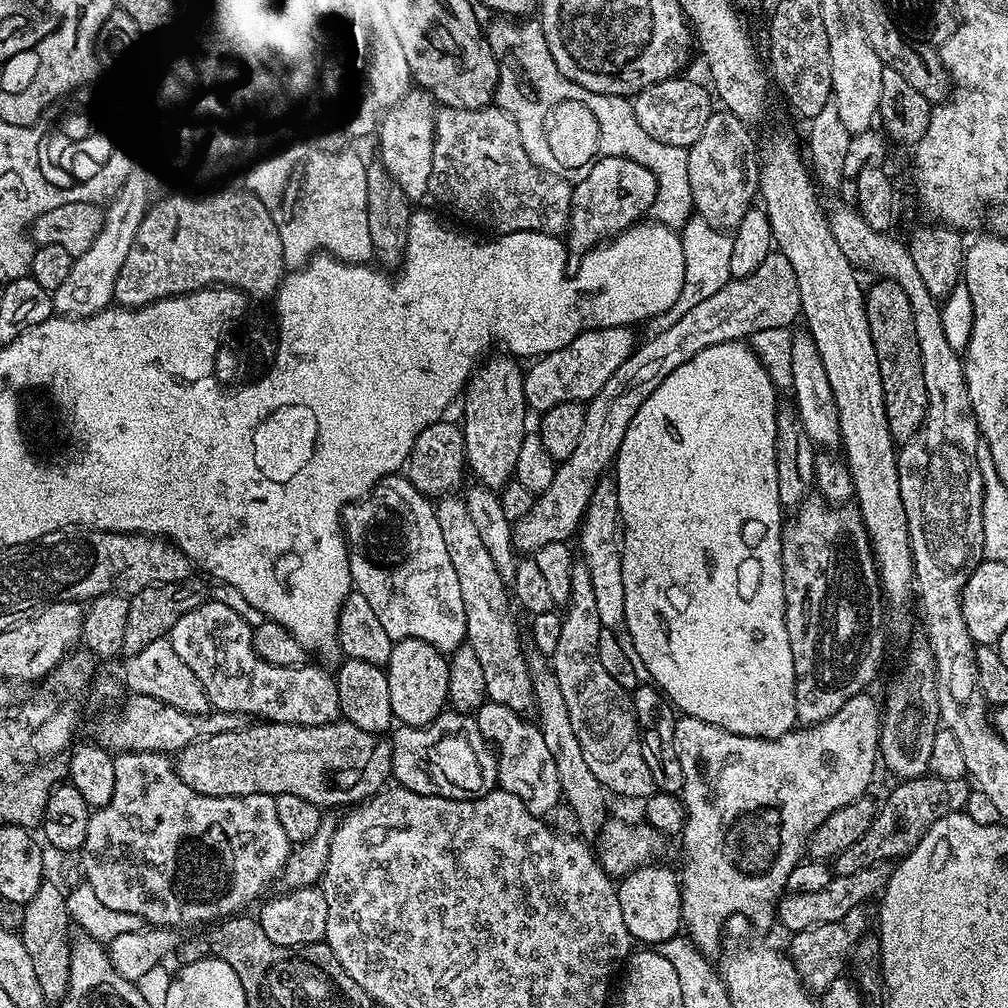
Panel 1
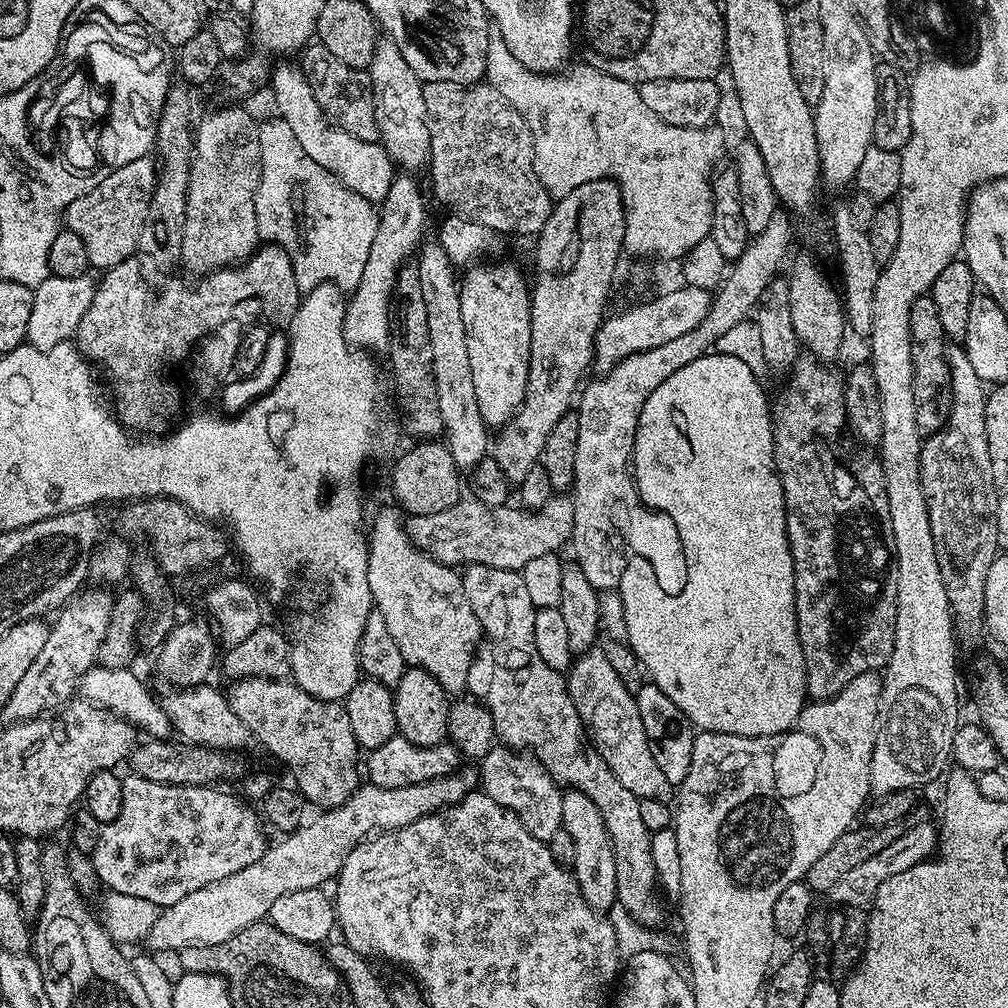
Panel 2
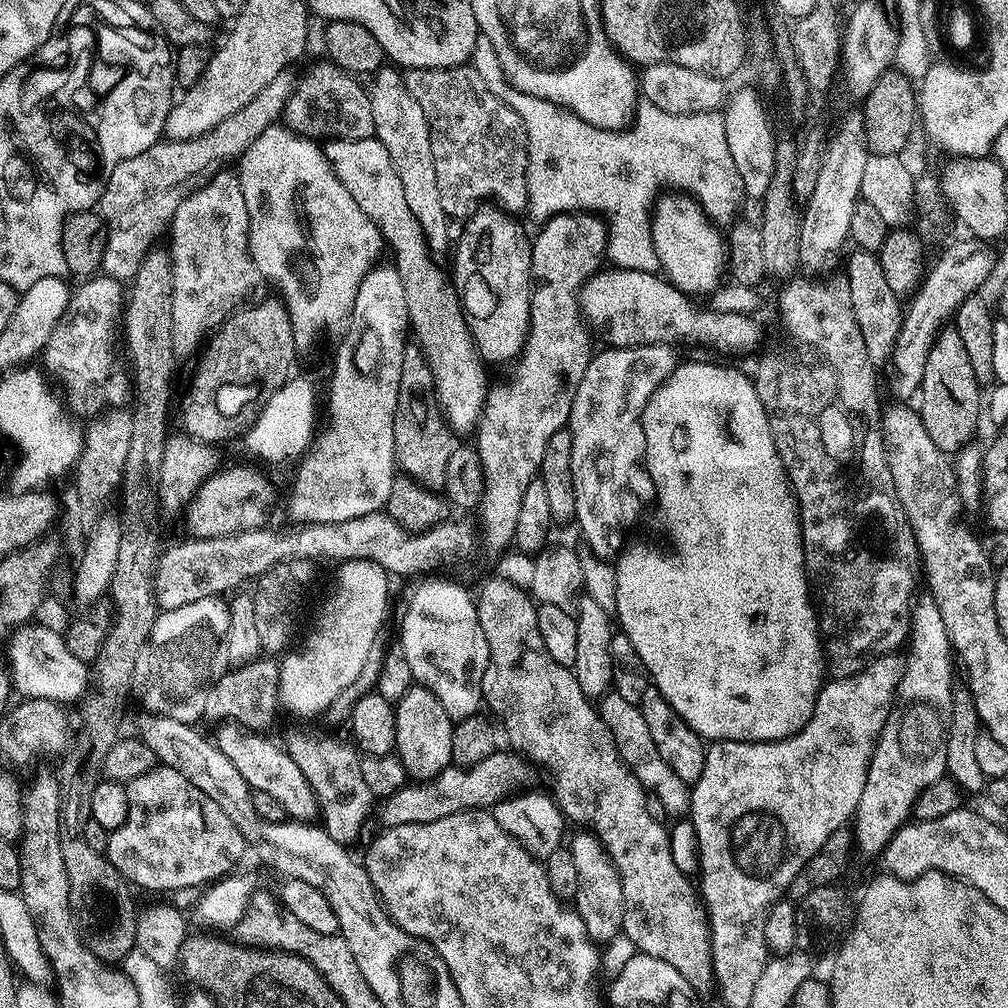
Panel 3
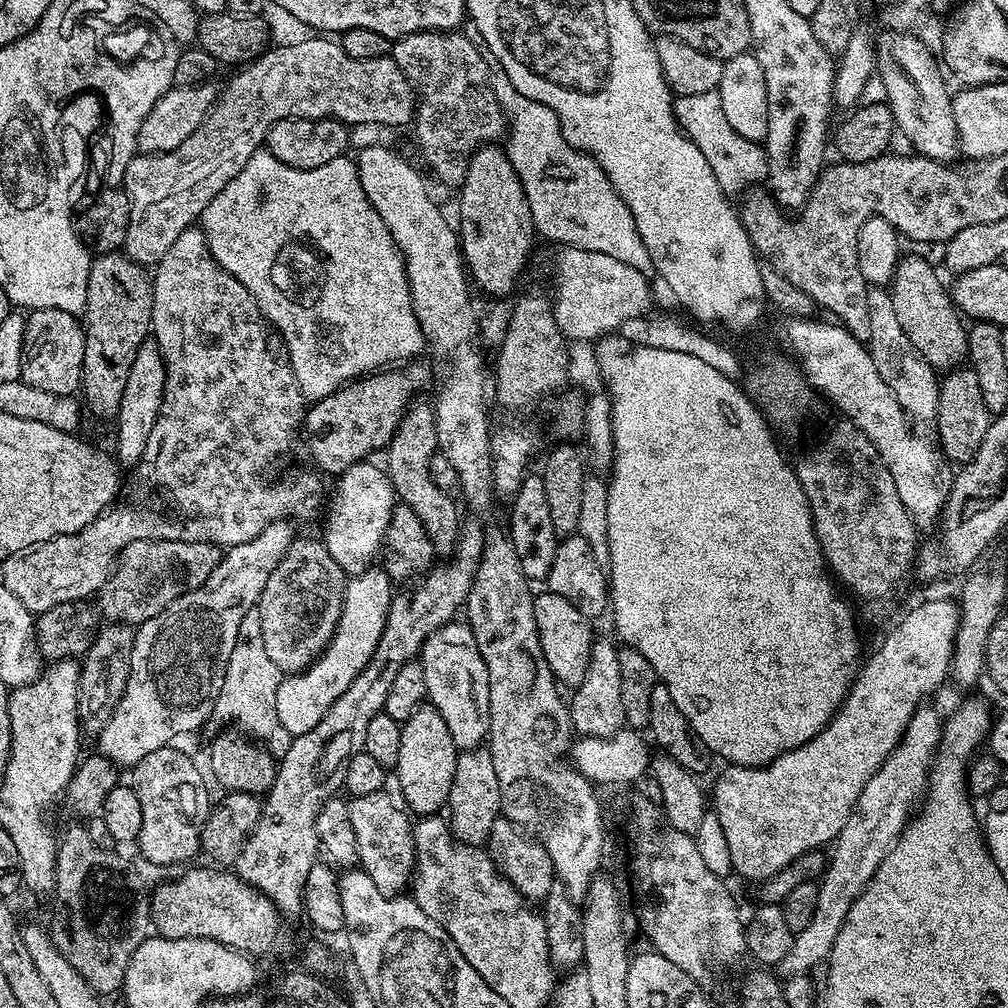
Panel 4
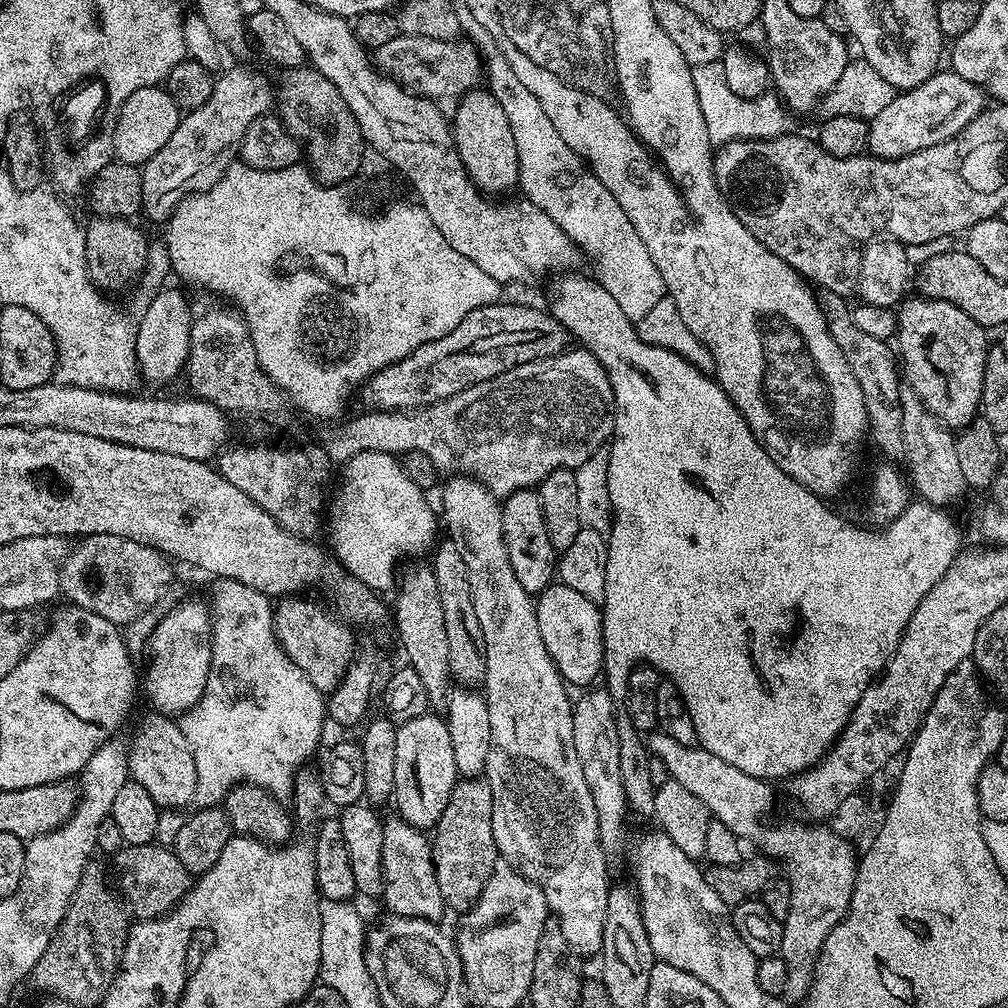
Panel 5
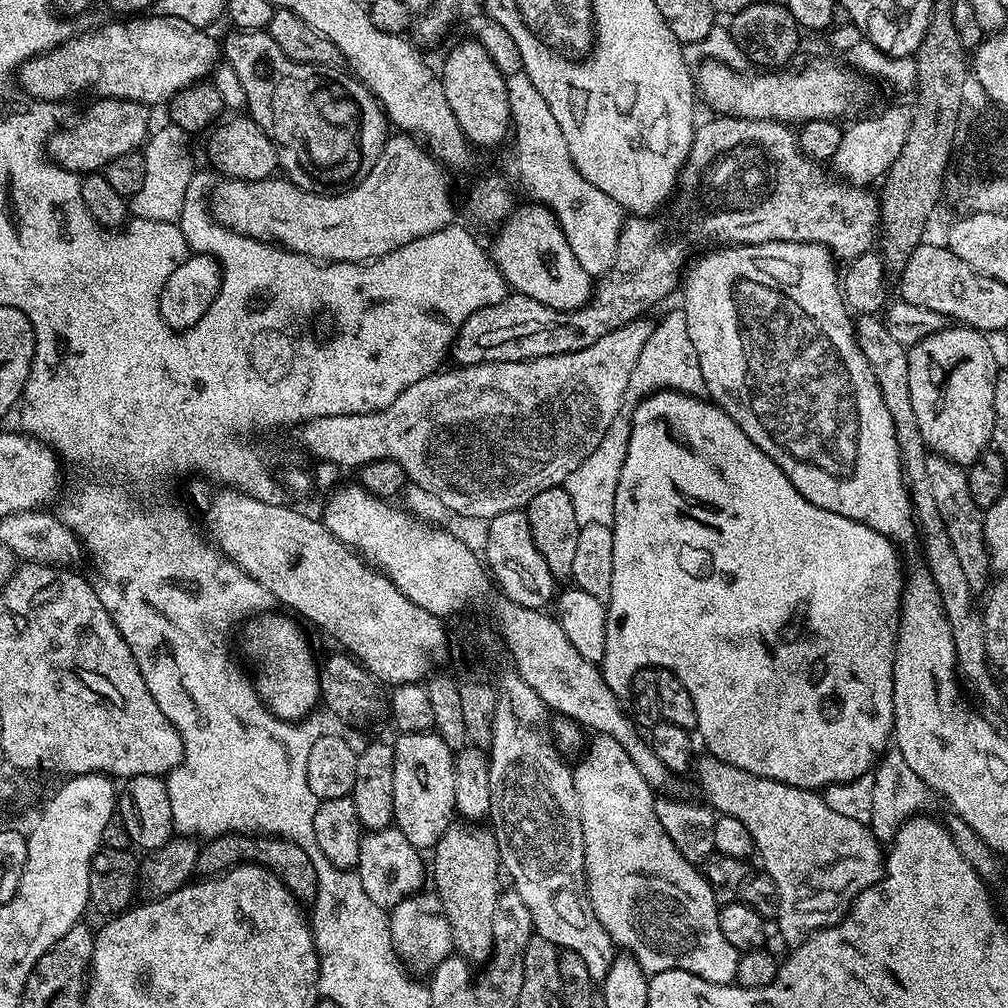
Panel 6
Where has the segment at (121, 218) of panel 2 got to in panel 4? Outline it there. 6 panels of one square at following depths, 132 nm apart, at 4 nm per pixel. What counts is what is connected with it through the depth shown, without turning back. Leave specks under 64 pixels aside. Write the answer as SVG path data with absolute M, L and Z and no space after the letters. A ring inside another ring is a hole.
M313 35L313 40L296 40L285 48L269 47L255 60L247 61L240 72L219 93L208 116L178 146L169 152L150 152L137 154L126 168L122 189L129 198L129 226L125 231L123 251L135 263L154 266L178 242L178 234L193 227L201 214L210 206L212 199L222 191L246 166L255 152L261 151L267 141L268 132L279 120L295 118L298 120L343 120L349 126L355 124L398 124L411 125L418 103L418 97L411 81L394 62L391 55L378 58L350 58L342 45L332 38Z

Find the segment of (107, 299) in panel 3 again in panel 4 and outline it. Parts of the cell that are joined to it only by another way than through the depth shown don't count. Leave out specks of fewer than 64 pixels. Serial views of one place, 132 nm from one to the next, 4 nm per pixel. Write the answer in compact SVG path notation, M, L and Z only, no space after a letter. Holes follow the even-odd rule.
M57 308L31 309L24 322L20 379L38 390L50 390L50 394L73 395L82 384L84 336L85 325L73 313Z

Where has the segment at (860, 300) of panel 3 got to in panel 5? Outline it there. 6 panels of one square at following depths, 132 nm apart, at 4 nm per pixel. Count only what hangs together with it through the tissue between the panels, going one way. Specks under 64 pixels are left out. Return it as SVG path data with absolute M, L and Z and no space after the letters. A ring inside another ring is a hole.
M910 390L900 393L902 406L902 444L904 446L903 463L908 463L907 475L911 485L918 491L919 499L937 506L952 506L966 493L968 483L962 478L962 469L958 462L956 436L953 429L946 428L930 410Z

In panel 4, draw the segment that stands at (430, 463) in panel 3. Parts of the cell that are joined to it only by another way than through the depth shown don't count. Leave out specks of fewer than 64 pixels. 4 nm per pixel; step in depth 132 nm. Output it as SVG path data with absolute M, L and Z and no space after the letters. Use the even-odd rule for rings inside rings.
M416 402L404 413L402 422L396 427L392 441L388 443L386 455L388 464L386 471L392 489L396 491L396 499L401 504L409 504L418 514L422 526L430 534L430 542L434 546L437 557L448 558L455 553L456 543L460 541L462 519L460 508L456 505L453 493L447 488L438 486L430 474L430 462L438 455L436 441L436 409L431 403Z

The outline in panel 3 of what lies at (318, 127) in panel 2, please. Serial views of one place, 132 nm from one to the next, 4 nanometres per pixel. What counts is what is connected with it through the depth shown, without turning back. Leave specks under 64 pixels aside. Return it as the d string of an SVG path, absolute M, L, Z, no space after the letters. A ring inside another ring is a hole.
M375 138L329 140L323 149L324 157L331 162L336 177L342 186L346 186L346 190L350 190L350 198L354 198L354 202L362 206L366 218L378 226L385 245L389 249L392 247L391 259L406 290L410 332L428 359L436 383L436 397L440 400L440 409L444 412L449 428L457 434L475 433L480 416L484 413L484 399L490 387L489 369L472 336L459 291L449 273L447 276L440 269L414 210L410 210L410 202L406 202L406 190L403 189L402 178L398 176L389 151Z

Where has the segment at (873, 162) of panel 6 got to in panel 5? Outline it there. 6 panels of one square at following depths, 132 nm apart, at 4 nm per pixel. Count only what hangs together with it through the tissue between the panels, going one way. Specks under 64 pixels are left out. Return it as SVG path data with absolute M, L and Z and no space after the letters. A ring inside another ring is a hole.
M938 70L926 82L922 82L922 86L893 95L892 101L880 113L874 114L874 118L868 121L867 151L883 160L897 160L918 150L926 150L930 146L946 142L962 130L966 130L966 126L970 126L970 122L974 122L980 116L986 107L984 99L986 93L979 84L966 82L966 78L962 78L962 74L957 72Z

